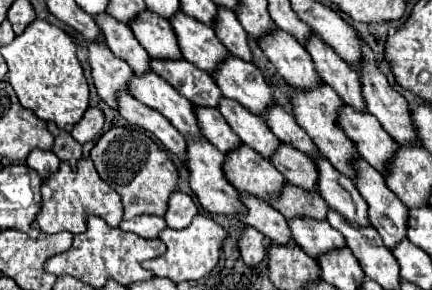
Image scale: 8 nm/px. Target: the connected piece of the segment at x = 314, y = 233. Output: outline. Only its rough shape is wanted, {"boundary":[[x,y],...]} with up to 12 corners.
{"boundary":[[288,221],[294,241],[318,259],[344,249],[328,221]]}

